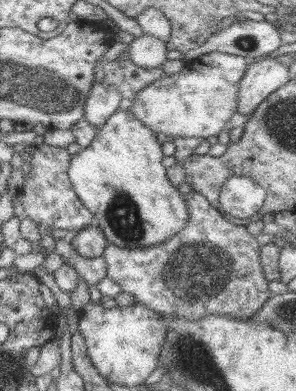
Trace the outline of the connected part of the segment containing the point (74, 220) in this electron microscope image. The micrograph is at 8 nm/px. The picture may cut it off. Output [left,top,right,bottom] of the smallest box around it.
[19,144,94,235]

